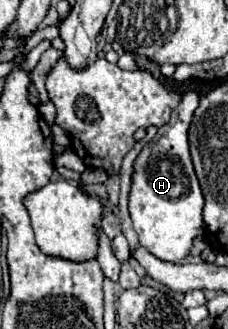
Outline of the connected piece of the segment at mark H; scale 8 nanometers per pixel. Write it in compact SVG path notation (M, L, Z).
M188 91L180 105L172 111L170 121L158 129L156 137L142 147L134 161L132 189L128 199L134 231L138 233L140 245L144 249L170 263L182 261L190 253L194 237L204 233L204 197L188 151L188 127L198 107L198 99L200 97L196 91Z

